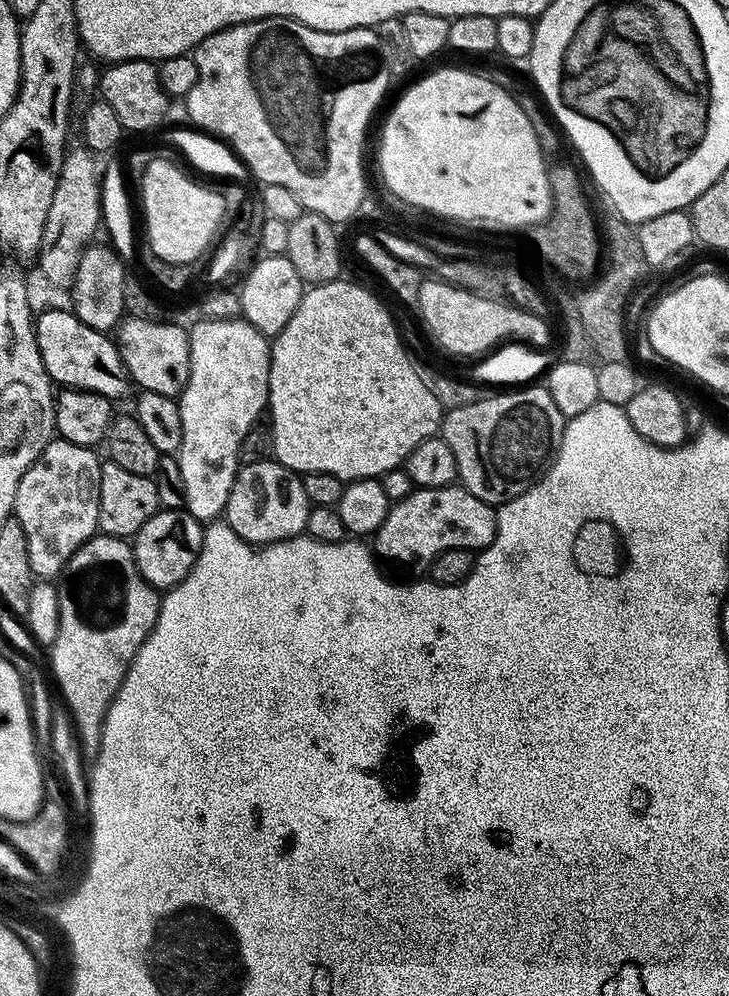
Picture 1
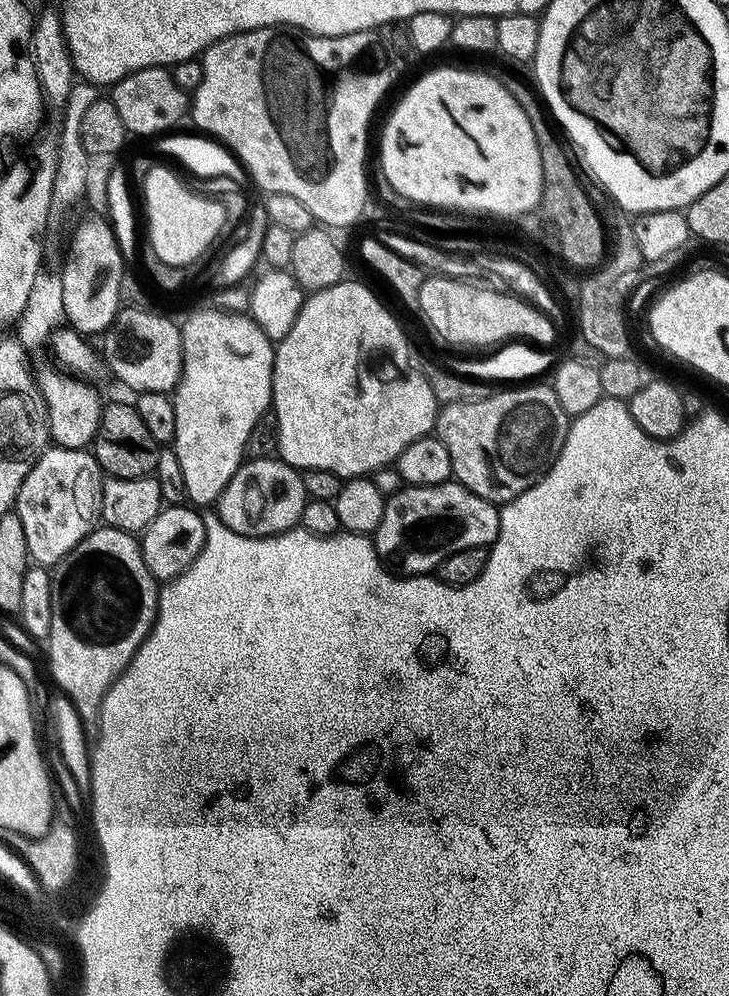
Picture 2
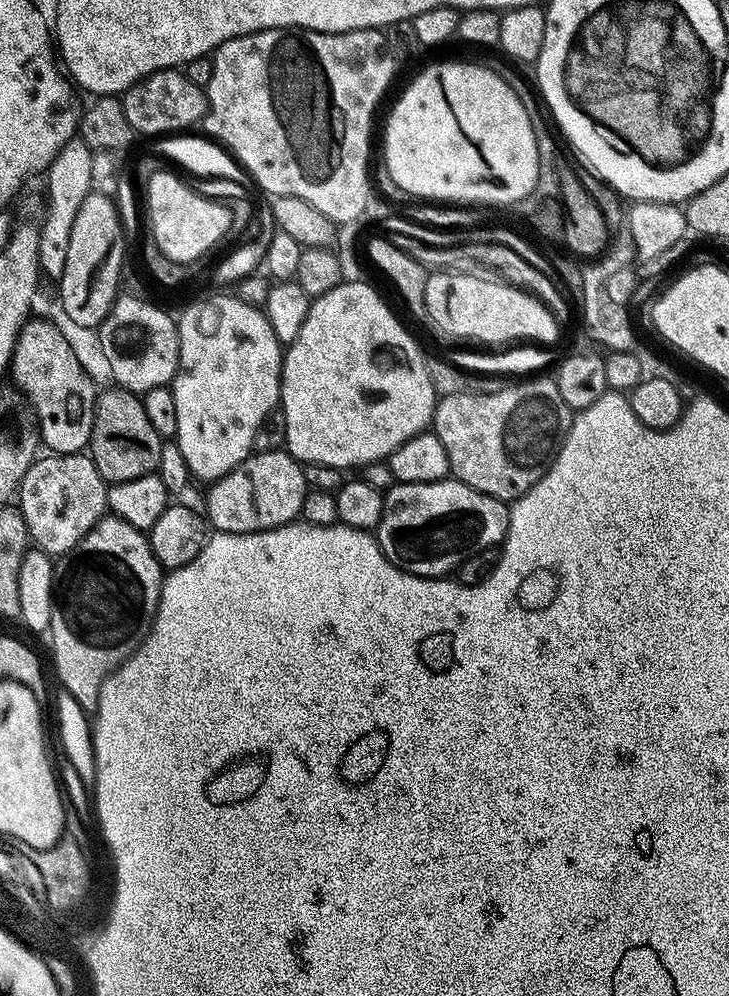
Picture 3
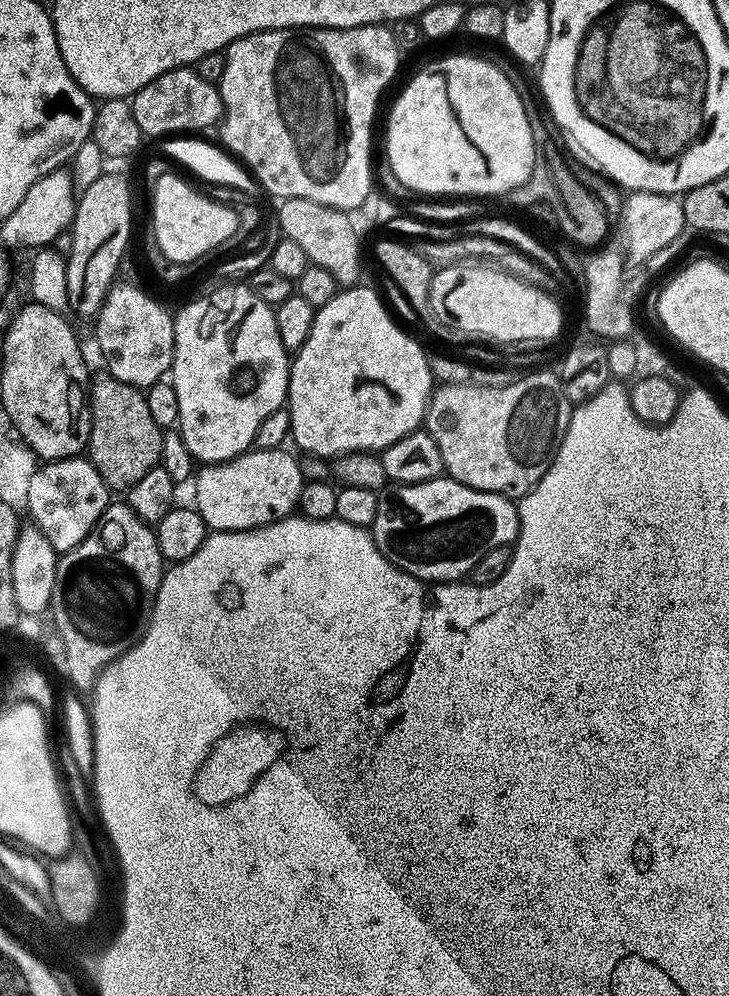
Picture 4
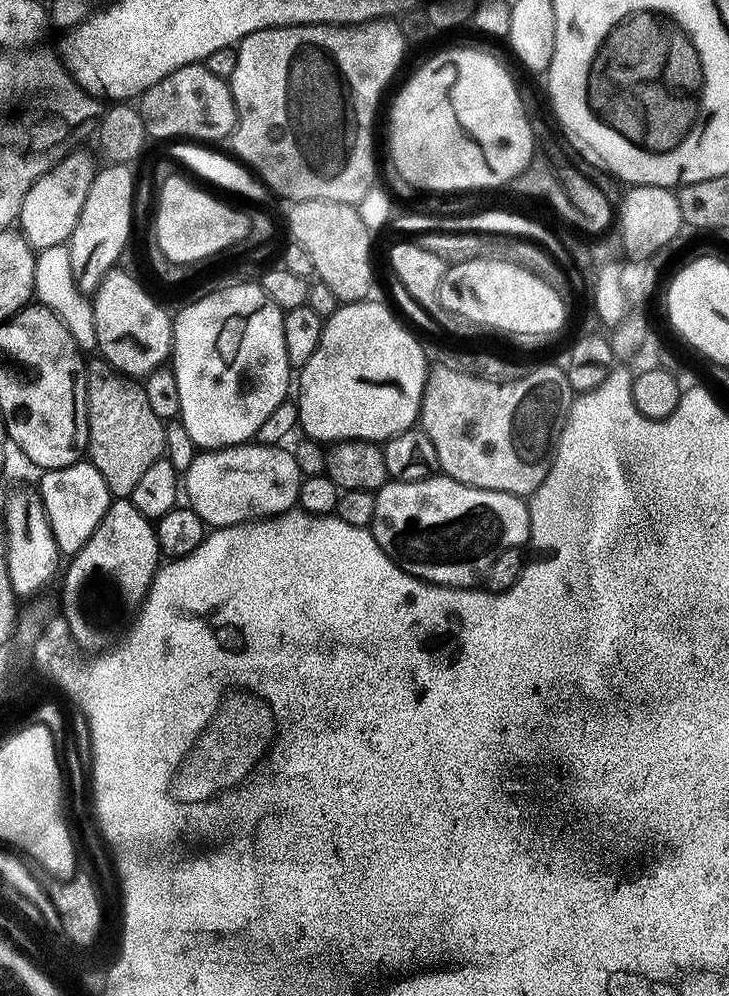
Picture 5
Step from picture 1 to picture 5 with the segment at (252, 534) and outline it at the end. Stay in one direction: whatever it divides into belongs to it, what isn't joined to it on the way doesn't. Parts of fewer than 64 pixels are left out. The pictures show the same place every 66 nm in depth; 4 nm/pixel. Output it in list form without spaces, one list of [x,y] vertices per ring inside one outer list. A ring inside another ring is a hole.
[[[249,442],[235,444],[229,448],[197,451],[194,462],[190,462],[188,471],[183,473],[182,488],[186,493],[186,500],[188,496],[187,503],[200,515],[205,525],[217,529],[230,528],[234,524],[247,524],[253,520],[287,513],[291,509],[288,507],[296,504],[301,479],[296,459],[287,447]]]

